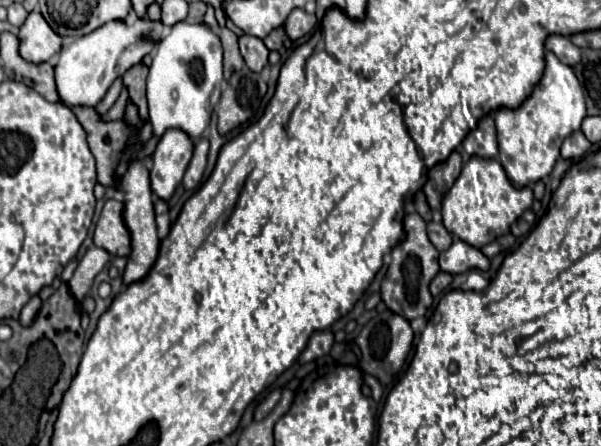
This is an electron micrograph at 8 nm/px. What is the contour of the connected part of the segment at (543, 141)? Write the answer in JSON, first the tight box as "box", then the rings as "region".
{"box":[495,52,585,186],"region":[[[545,52],[545,80],[533,88],[531,96],[515,110],[501,108],[495,112],[497,140],[499,140],[499,158],[515,186],[527,186],[531,182],[543,180],[551,174],[561,142],[575,130],[579,130],[581,120],[585,118],[585,98],[583,88],[575,72],[559,62],[553,52]]]}

